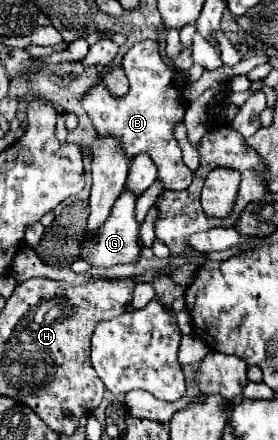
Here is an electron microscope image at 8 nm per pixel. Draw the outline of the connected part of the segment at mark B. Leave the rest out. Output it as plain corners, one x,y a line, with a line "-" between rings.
142,40
132,46
121,65
130,82
128,94
112,96
106,84
98,82
98,86
82,98
82,108
90,116
98,134
110,134
122,140
122,148
130,158
140,152
148,152
158,166
158,180
164,182
166,190
186,190
192,182
192,170
184,164
180,146
172,134
172,126
184,118
182,94
172,86
174,72
164,64
154,40

